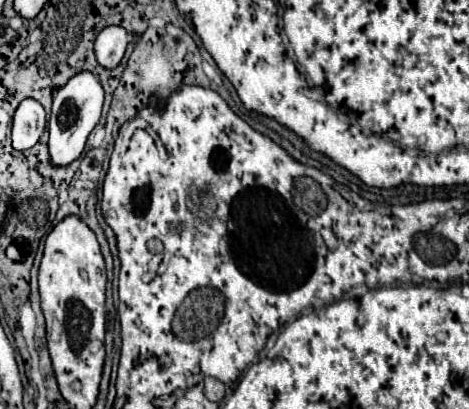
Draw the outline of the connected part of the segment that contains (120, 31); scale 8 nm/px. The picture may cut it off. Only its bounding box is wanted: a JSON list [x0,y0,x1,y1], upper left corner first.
[95,25,129,69]

